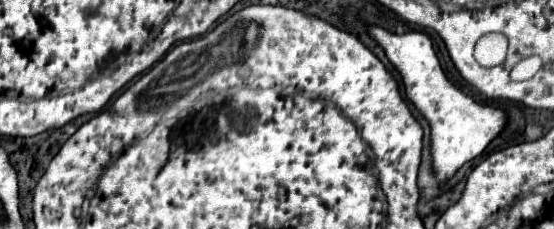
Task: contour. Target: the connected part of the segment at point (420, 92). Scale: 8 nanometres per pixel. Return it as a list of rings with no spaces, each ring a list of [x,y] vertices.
[[[370,25],[368,33],[384,49],[386,57],[400,73],[406,87],[406,97],[430,123],[432,171],[438,183],[446,183],[464,163],[478,157],[488,147],[488,143],[504,131],[508,115],[502,109],[476,102],[464,95],[460,89],[456,89],[444,75],[440,61],[432,49],[432,41],[426,33],[410,31],[404,35],[396,35],[378,25]]]

